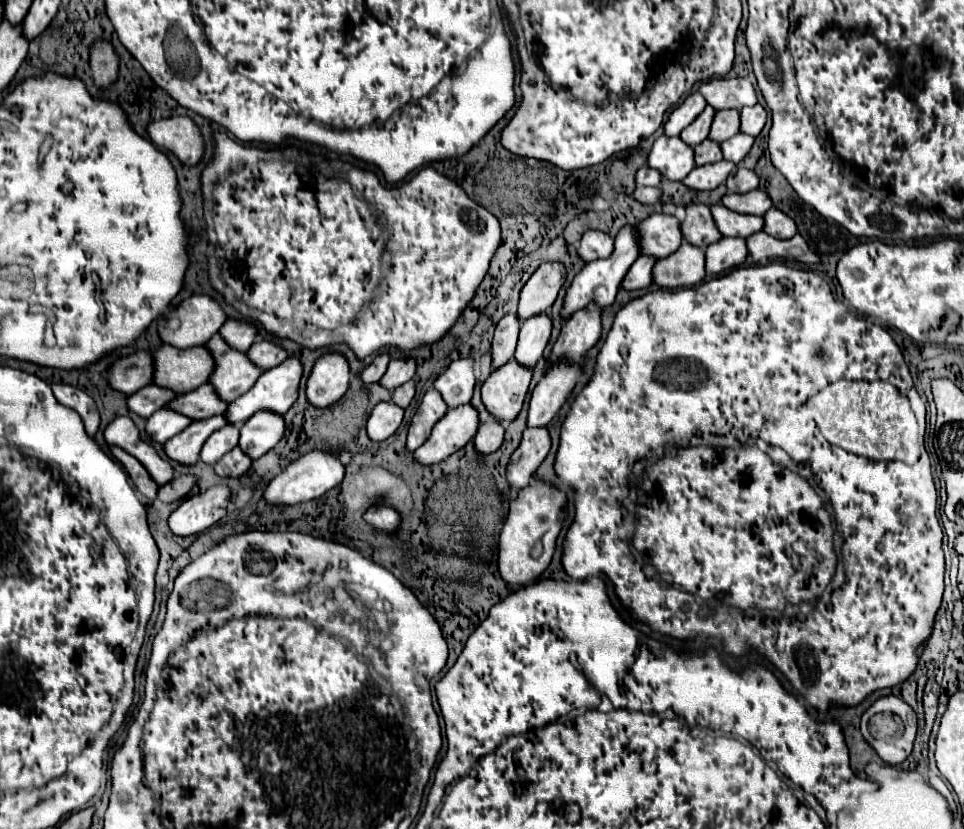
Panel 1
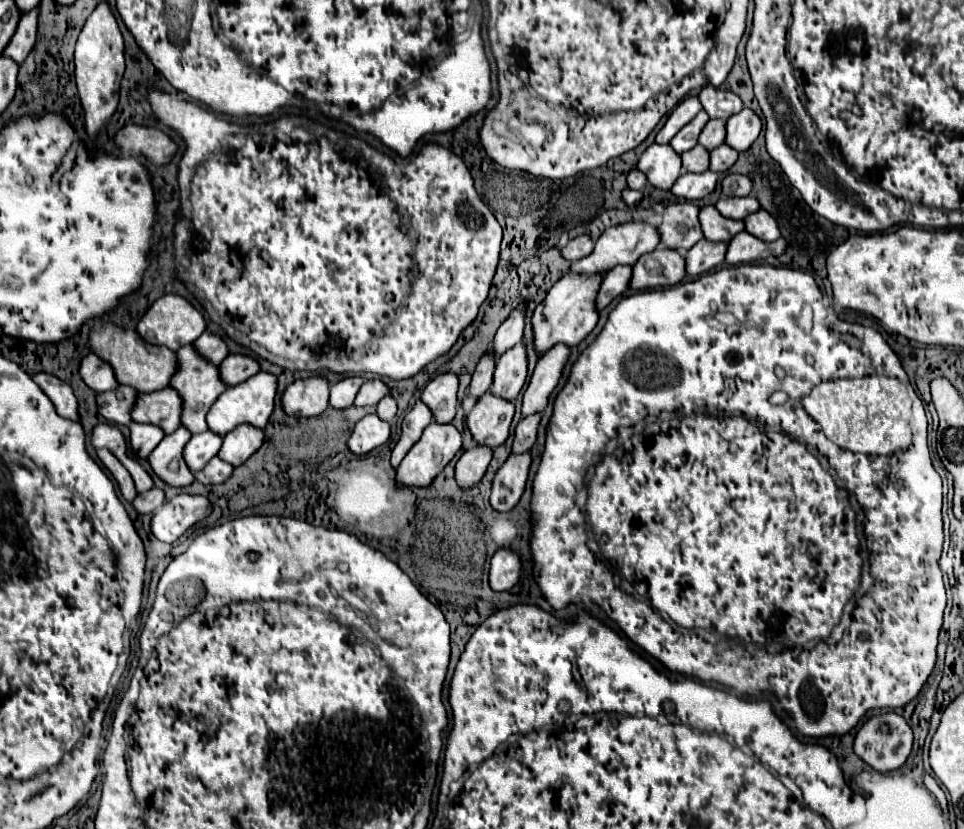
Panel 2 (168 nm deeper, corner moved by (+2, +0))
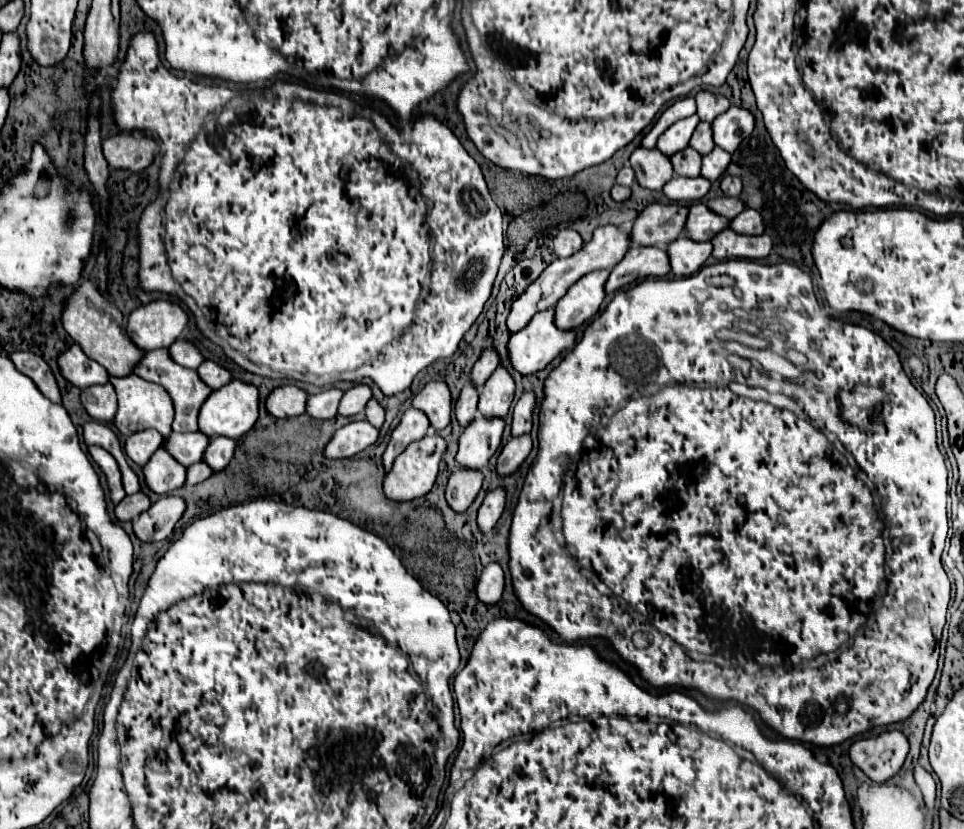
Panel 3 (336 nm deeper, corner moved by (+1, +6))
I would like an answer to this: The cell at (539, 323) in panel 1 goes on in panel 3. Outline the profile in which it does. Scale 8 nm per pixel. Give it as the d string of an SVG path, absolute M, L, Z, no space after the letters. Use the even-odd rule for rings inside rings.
M496 368L480 390L478 412L486 418L504 418L514 398L514 380L504 368Z

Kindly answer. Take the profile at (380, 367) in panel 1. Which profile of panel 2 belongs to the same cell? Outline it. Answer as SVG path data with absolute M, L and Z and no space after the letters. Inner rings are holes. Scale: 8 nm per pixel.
M349 376L349 378L343 378L337 384L333 384L331 386L331 406L339 408L339 410L349 408L353 404L353 400L355 400L355 396L357 396L363 382L365 382L363 378Z

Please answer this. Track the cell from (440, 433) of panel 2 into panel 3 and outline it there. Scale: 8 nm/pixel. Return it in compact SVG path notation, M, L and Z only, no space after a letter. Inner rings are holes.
M438 434L434 436L424 436L418 442L412 442L396 460L392 470L386 474L384 478L384 494L388 500L394 502L408 502L408 500L416 500L420 496L426 496L430 492L430 488L436 482L438 476L438 466L440 466L440 458L446 450L446 440L442 440Z

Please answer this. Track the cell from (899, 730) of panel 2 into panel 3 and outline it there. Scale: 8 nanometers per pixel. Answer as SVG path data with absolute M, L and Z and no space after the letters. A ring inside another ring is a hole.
M890 730L878 738L858 740L850 746L850 760L872 782L888 782L902 768L908 756L908 740L902 732Z

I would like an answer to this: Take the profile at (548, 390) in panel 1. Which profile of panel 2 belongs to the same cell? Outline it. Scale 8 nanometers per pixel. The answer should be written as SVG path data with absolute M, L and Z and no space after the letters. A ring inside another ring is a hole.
M537 412L535 416L525 416L517 428L515 428L515 442L513 442L513 452L525 452L531 450L531 446L535 444L537 438L537 428L541 422L541 412Z

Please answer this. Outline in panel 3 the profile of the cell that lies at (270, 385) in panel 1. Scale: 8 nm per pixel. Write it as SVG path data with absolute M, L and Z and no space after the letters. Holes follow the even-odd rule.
M232 380L230 384L222 386L220 390L214 390L206 402L200 408L198 416L198 428L208 438L214 436L226 436L226 438L240 438L246 434L258 418L258 390L252 384L244 384L240 380Z

